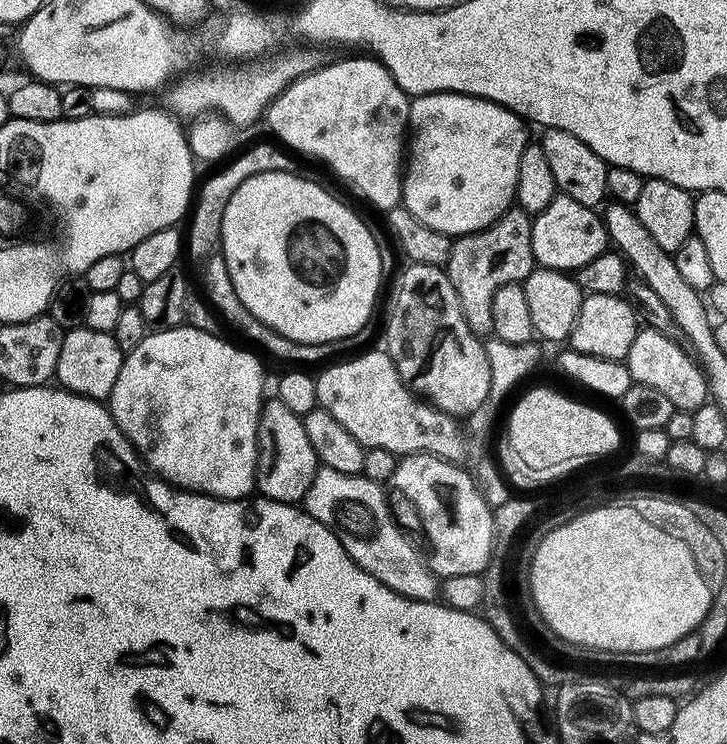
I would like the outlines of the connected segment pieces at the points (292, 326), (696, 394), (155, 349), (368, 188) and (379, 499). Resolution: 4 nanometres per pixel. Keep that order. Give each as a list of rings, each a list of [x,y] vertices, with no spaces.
[[[289,170],[278,172],[263,172],[254,174],[254,178],[246,178],[238,190],[234,190],[234,198],[226,202],[226,214],[222,214],[220,223],[220,241],[226,258],[226,270],[230,270],[230,282],[234,282],[234,290],[238,298],[242,298],[242,306],[254,314],[266,326],[278,330],[286,338],[303,344],[335,344],[344,342],[347,336],[360,332],[368,324],[372,311],[376,308],[376,295],[380,292],[380,279],[385,275],[382,262],[378,258],[376,236],[371,232],[342,201],[336,196],[331,196],[320,184],[307,180],[304,176],[295,176]]]
[[[644,326],[637,331],[626,363],[635,383],[654,386],[654,390],[666,394],[677,413],[691,414],[697,412],[703,404],[709,403],[708,377],[704,375],[704,370],[694,359],[693,353],[670,342],[658,330]]]
[[[181,326],[170,330],[152,330],[144,336],[131,349],[127,349],[122,370],[118,370],[118,382],[114,382],[114,390],[106,401],[106,407],[111,412],[114,422],[126,434],[128,441],[135,446],[143,463],[155,475],[176,488],[183,488],[186,492],[200,492],[204,496],[216,496],[219,500],[243,500],[253,495],[256,488],[256,463],[260,457],[259,452],[259,428],[260,412],[264,408],[266,394],[264,394],[264,368],[260,360],[255,356],[255,351],[247,352],[212,332],[203,332],[200,328],[188,328]]]
[[[352,54],[349,60],[336,60],[300,76],[268,106],[268,128],[285,149],[305,152],[329,164],[344,180],[349,180],[376,208],[397,207],[404,194],[406,137],[409,135],[408,106],[410,97],[394,82],[386,66],[364,54]]]
[[[320,466],[303,498],[302,507],[305,512],[318,518],[322,526],[329,528],[342,542],[346,554],[350,554],[354,563],[378,578],[378,582],[411,600],[437,599],[437,577],[428,567],[425,557],[416,553],[407,534],[392,521],[393,505],[389,493],[381,485],[370,482],[370,478],[362,474],[338,474],[338,470]]]

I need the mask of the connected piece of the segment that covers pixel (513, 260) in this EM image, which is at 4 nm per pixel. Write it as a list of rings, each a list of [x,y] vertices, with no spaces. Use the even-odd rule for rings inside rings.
[[[513,206],[488,228],[483,228],[481,232],[470,232],[467,236],[457,236],[452,241],[446,265],[450,286],[454,286],[454,294],[458,294],[458,306],[462,306],[462,318],[466,318],[466,326],[470,326],[470,330],[478,337],[488,338],[493,335],[494,294],[498,294],[502,286],[523,281],[525,275],[537,267],[532,249],[532,222],[530,213],[519,206]]]

